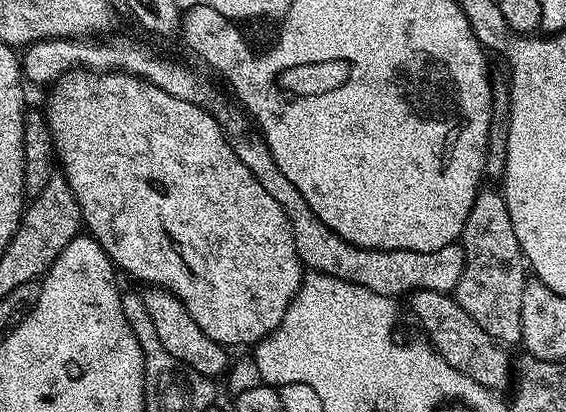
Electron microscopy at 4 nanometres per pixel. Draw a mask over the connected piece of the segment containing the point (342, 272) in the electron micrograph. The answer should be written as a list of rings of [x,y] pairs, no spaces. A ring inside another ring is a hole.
[[[117,35],[102,37],[97,41],[45,39],[39,43],[29,44],[20,55],[25,82],[27,84],[46,83],[45,85],[52,85],[57,82],[61,75],[73,69],[121,71],[128,75],[135,75],[137,79],[147,79],[152,85],[164,89],[164,93],[168,93],[172,97],[180,97],[180,101],[188,101],[192,105],[204,109],[217,121],[224,133],[224,137],[228,141],[228,145],[232,149],[232,153],[236,153],[236,157],[240,157],[240,161],[244,161],[244,165],[248,165],[248,169],[256,177],[256,181],[260,181],[260,185],[264,185],[264,189],[268,189],[268,193],[280,204],[280,209],[284,209],[284,213],[288,217],[288,225],[292,225],[292,241],[296,241],[296,253],[299,259],[302,260],[303,268],[319,275],[331,275],[340,281],[355,283],[364,289],[372,289],[372,293],[380,293],[391,297],[399,297],[398,295],[406,294],[406,296],[409,296],[416,291],[453,292],[454,286],[458,284],[460,277],[464,273],[464,265],[466,264],[466,250],[461,245],[449,243],[444,245],[444,249],[436,249],[432,253],[416,253],[415,251],[377,251],[376,249],[364,249],[351,243],[345,243],[339,235],[332,233],[332,229],[328,229],[328,225],[324,225],[314,216],[312,209],[308,209],[308,201],[304,201],[300,189],[296,189],[296,185],[292,185],[292,181],[288,181],[288,177],[284,177],[284,173],[280,173],[280,167],[272,161],[272,155],[266,148],[266,144],[256,134],[255,128],[251,126],[247,116],[233,102],[230,102],[231,104],[228,103],[225,97],[220,95],[208,80],[190,68],[178,63],[168,63],[166,60],[152,55],[148,48],[141,47],[140,44],[133,43],[132,40],[125,39],[122,35]]]

